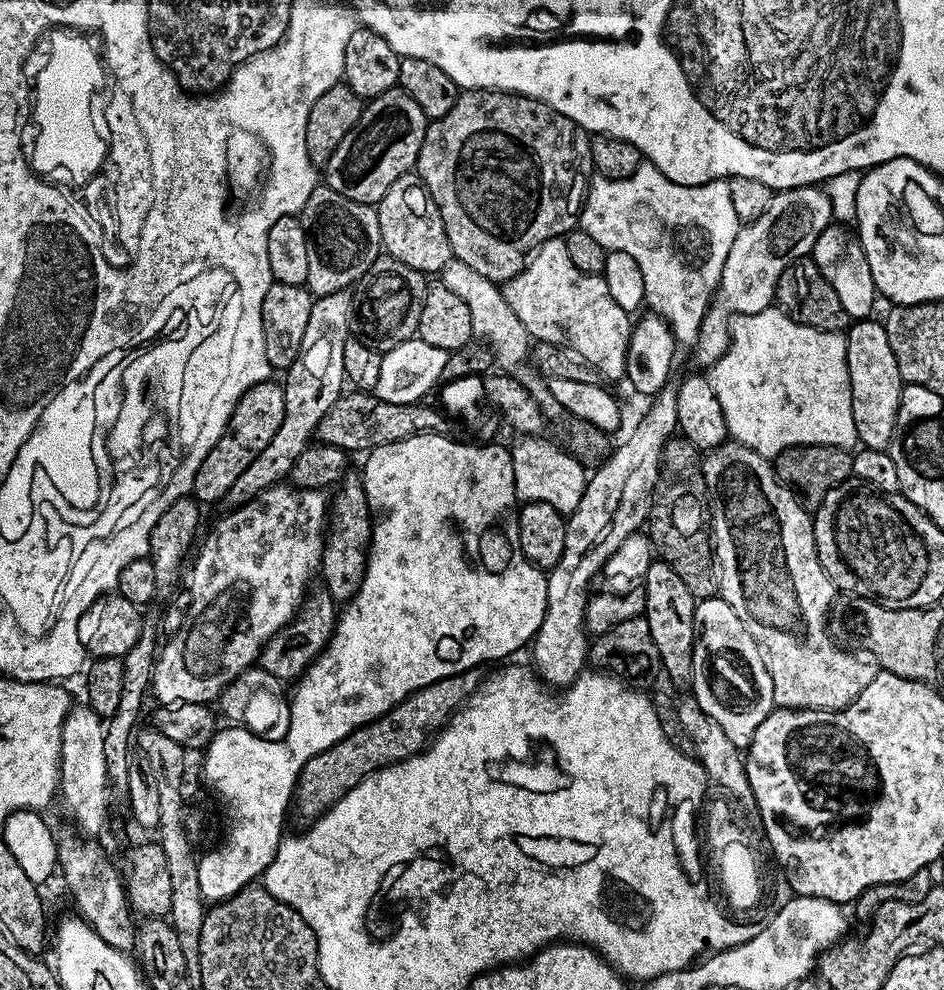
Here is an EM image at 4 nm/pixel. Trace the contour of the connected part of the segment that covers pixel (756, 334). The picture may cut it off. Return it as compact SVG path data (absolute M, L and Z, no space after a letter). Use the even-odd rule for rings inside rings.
M776 306L765 308L763 312L755 312L749 316L738 316L730 324L730 339L726 354L722 358L718 358L718 362L707 369L706 375L710 386L714 386L714 394L718 394L722 414L726 414L729 437L735 443L744 444L750 450L754 450L759 456L775 458L787 448L800 445L826 444L830 447L851 449L857 443L854 414L852 413L852 391L848 377L848 338L843 331L823 332L817 328L799 324L791 320L789 316L785 316Z

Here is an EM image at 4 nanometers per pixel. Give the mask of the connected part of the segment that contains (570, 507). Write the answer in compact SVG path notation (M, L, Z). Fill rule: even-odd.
M543 435L520 436L516 445L511 445L512 465L514 466L514 486L516 495L524 502L547 502L554 510L571 514L578 510L582 494L586 490L590 476L579 459L563 447L543 440Z

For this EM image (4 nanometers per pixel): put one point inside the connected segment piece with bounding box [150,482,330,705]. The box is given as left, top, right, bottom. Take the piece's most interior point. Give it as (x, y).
(251, 574)

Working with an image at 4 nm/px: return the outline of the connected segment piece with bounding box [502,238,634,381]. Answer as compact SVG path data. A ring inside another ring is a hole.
M563 238L547 240L536 249L517 276L503 281L502 291L533 341L575 350L605 381L625 379L633 317L614 302L603 275L586 274L574 266Z

